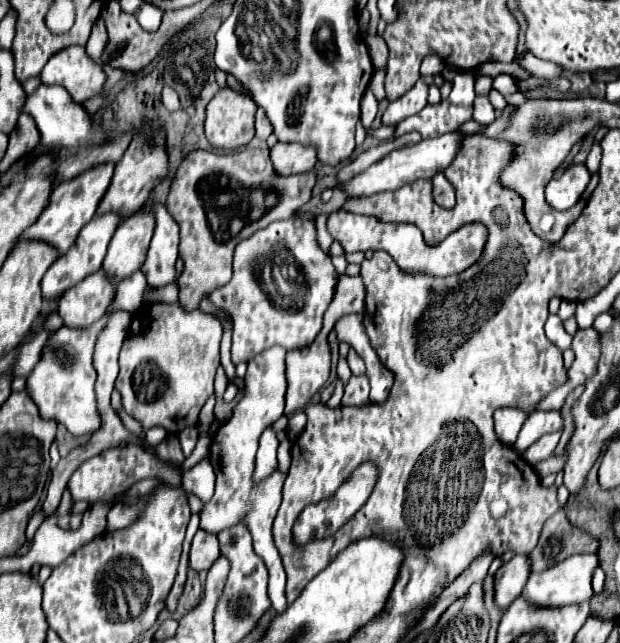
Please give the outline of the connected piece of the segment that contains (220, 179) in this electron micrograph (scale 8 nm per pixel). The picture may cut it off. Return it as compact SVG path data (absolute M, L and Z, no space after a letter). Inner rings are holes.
M244 148L226 156L204 150L188 154L168 194L170 216L180 226L180 256L184 260L184 272L178 278L180 306L198 310L204 294L228 284L234 246L270 222L292 218L310 200L314 186L314 169L292 176L272 172L268 148Z

